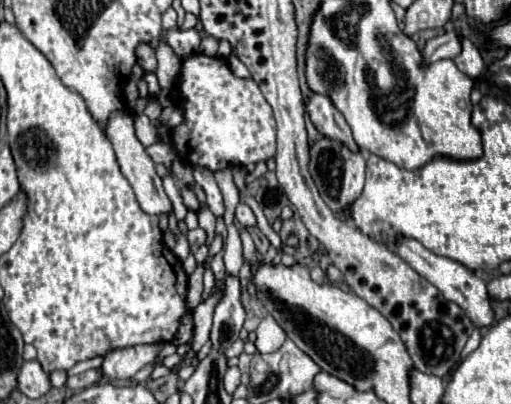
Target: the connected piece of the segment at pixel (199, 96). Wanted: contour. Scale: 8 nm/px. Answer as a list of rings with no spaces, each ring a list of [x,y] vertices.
[[[194,53],[182,59],[180,107],[184,121],[170,131],[178,155],[196,167],[210,171],[268,161],[276,153],[276,121],[272,107],[252,79],[236,77],[224,59]]]

